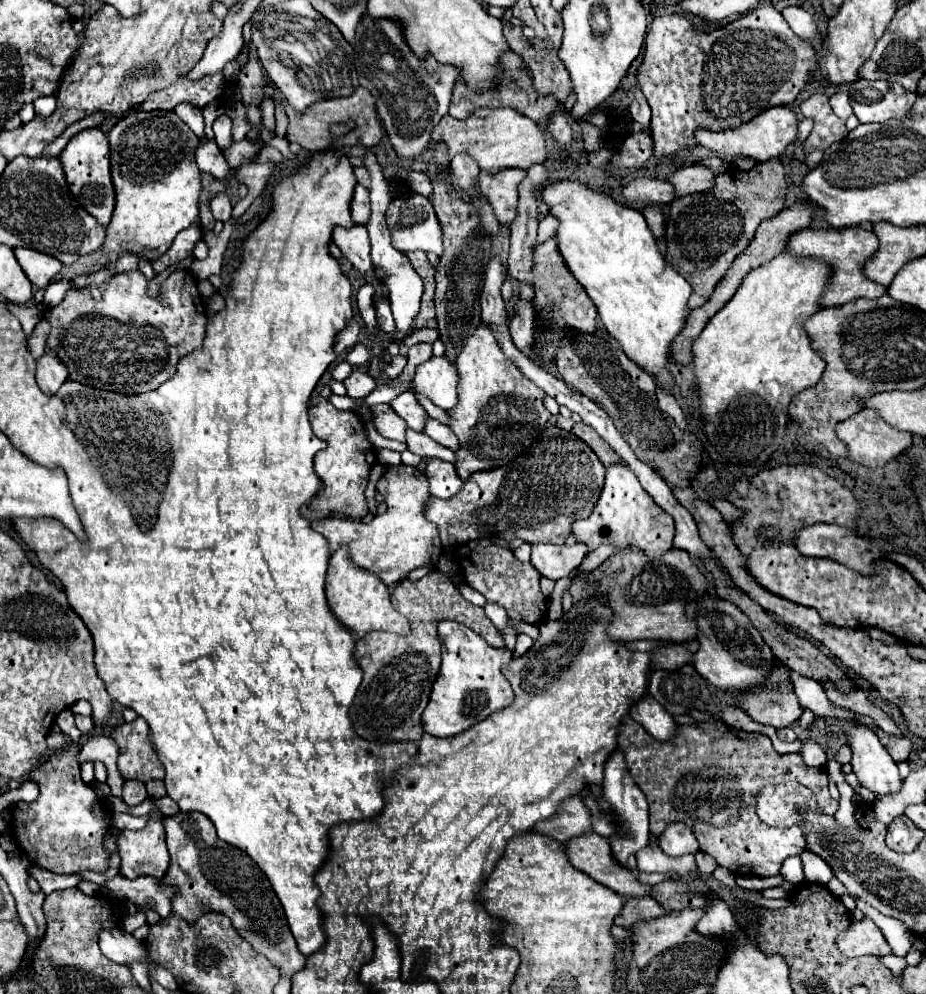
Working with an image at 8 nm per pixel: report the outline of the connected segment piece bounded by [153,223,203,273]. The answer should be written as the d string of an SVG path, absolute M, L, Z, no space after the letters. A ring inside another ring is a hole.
M195 223L193 227L181 231L181 233L175 237L173 245L169 247L169 251L167 251L165 255L161 255L159 259L153 261L153 269L155 269L157 273L161 273L161 271L165 271L167 267L171 267L171 265L175 265L175 263L179 263L179 261L191 257L191 255L193 255L193 247L195 247L195 243L197 243L201 237L203 237L203 233L201 233L201 225L199 225L199 223Z

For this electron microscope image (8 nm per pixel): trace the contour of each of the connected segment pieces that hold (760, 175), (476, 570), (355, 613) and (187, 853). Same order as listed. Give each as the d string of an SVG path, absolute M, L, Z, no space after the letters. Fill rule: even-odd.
M771 159L765 163L757 163L751 171L737 171L729 169L715 177L715 185L705 193L693 193L681 199L675 199L671 203L671 213L667 215L667 261L677 267L677 271L693 285L693 295L689 299L689 307L701 307L709 301L709 295L713 293L715 285L725 277L725 271L731 267L735 257L753 241L755 231L761 223L761 219L769 219L777 215L785 207L785 193L787 193L787 181L785 181L785 169L779 159Z
M471 541L467 543L467 559L471 569L465 569L467 583L477 589L481 595L485 595L487 601L495 601L507 609L509 619L525 621L525 623L541 623L545 619L547 611L547 599L541 593L539 579L541 573L531 563L521 563L513 551L501 549L495 543L483 543L483 541Z
M341 545L341 549L331 555L325 591L335 617L349 629L357 631L359 637L363 637L367 631L373 631L373 629L391 631L399 635L409 633L409 621L399 611L395 611L389 601L389 587L381 583L381 579L377 579L377 575L373 575L371 571L359 569L355 563L351 563L349 549L345 545Z
M177 813L165 817L163 825L167 831L171 871L161 879L161 887L175 887L175 897L171 899L173 913L181 915L189 925L195 925L203 913L223 913L257 953L279 967L283 977L301 971L307 959L297 949L275 891L249 855L223 843L215 833L213 823L203 813Z

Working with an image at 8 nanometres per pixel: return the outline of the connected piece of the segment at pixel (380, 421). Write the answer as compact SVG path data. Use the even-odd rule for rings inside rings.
M373 405L371 409L375 413L375 429L387 439L405 443L405 421L391 409L391 405Z

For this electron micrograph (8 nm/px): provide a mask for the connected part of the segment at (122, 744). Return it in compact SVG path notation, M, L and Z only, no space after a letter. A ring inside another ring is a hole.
M137 717L133 723L125 723L117 727L111 735L119 749L119 771L125 779L139 779L149 783L153 779L165 777L165 767L159 761L157 751L151 747L149 727L145 719Z

